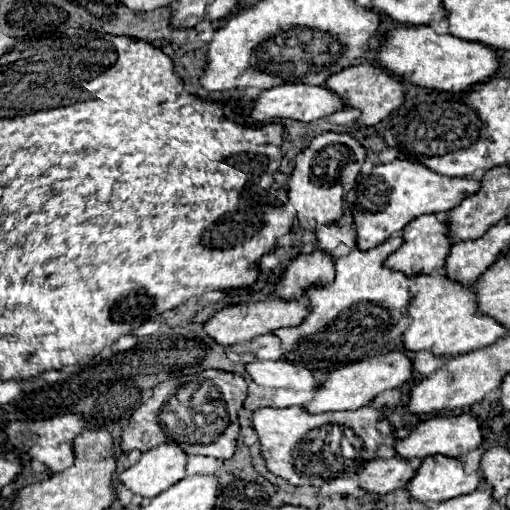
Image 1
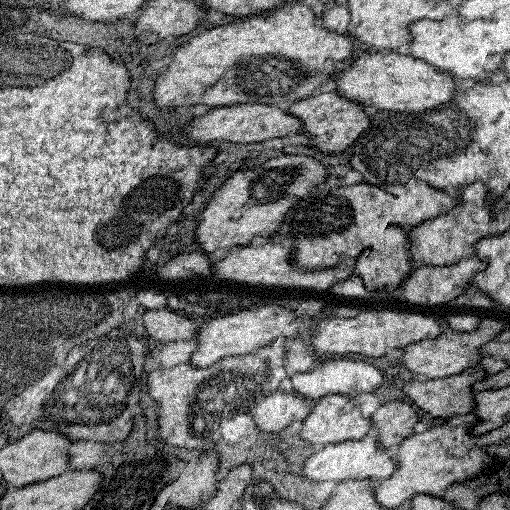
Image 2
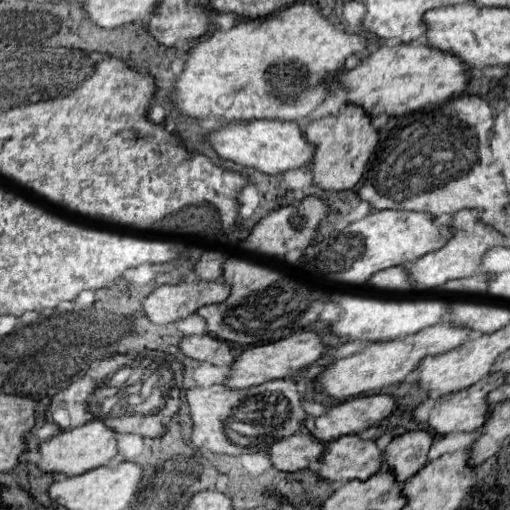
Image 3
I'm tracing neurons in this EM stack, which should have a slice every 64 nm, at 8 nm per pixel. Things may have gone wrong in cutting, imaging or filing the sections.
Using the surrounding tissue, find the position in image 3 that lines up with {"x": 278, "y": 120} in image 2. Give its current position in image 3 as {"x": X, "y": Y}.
{"x": 305, "y": 144}

